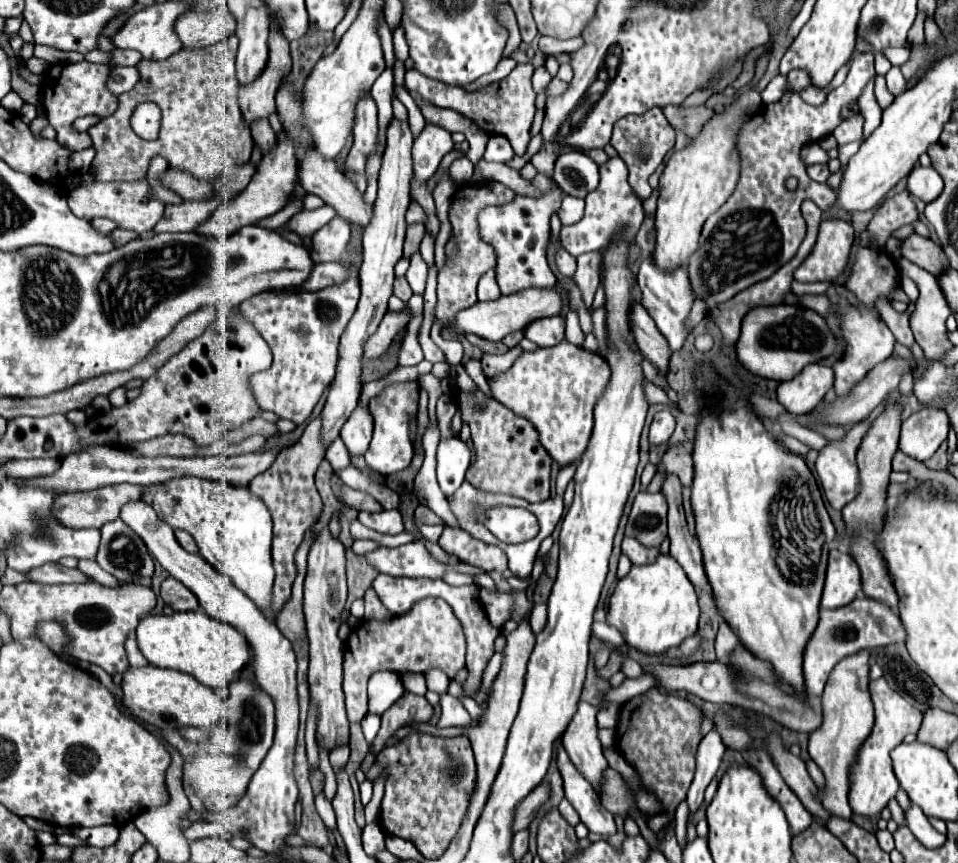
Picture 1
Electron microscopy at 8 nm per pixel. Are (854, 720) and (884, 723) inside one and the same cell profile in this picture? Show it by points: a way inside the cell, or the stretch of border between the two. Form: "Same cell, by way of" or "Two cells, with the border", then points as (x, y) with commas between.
Two cells, with the border (857, 760), (858, 750), (863, 746), (867, 737), (869, 737), (874, 725), (874, 705), (869, 691), (870, 682)

